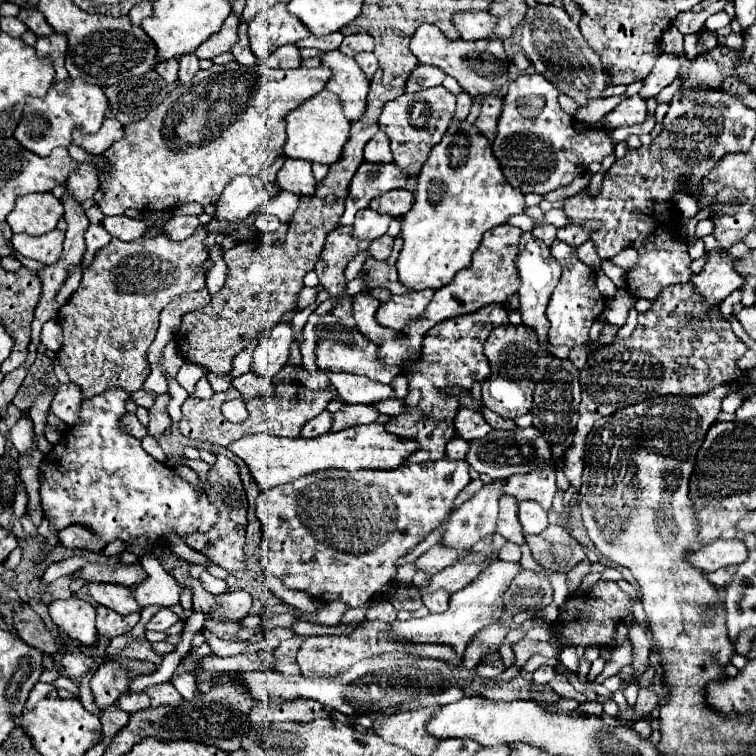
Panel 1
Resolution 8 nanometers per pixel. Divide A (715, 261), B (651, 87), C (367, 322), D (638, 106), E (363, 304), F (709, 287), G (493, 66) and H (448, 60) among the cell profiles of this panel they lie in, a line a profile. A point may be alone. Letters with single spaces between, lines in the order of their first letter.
A F
B
C E
D
G H

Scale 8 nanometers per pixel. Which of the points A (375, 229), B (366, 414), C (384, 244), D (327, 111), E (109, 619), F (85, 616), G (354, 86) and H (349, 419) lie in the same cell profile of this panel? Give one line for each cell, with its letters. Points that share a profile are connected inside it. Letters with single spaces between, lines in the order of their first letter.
A
B H
C
D
E
F
G

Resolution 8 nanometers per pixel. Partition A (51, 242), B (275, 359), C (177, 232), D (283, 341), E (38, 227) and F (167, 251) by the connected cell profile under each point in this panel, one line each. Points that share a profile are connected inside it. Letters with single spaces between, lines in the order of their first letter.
A
B D
C
E
F

